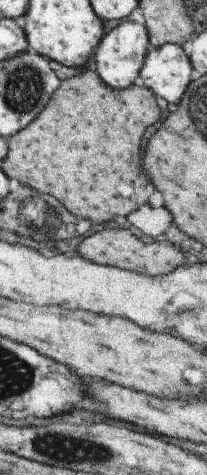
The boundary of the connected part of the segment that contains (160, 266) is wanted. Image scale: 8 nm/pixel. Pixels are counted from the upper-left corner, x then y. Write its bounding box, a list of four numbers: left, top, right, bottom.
[77,228,183,276]

